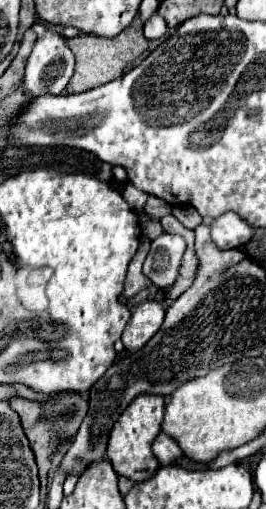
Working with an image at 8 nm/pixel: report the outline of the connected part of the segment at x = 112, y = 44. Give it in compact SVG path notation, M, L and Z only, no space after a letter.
M136 17L128 29L124 29L118 37L114 39L104 39L104 37L94 37L94 35L76 35L72 39L66 39L68 47L72 49L76 57L76 69L74 77L70 79L70 87L66 89L68 93L82 93L88 89L94 89L98 85L104 85L108 81L114 81L124 75L124 69L136 61L146 49L148 49L148 39L142 35L142 21Z

